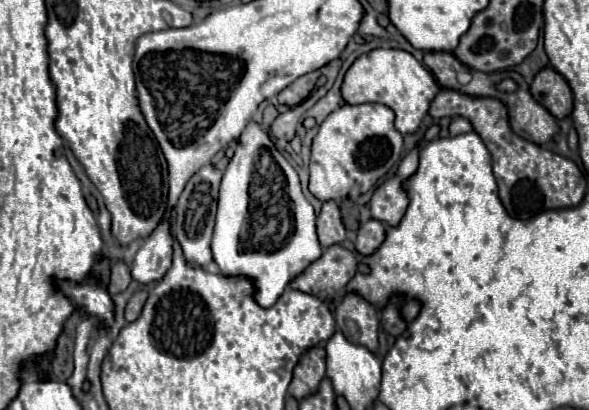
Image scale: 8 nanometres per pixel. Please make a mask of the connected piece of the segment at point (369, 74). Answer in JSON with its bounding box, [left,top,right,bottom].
[341,48,441,134]

